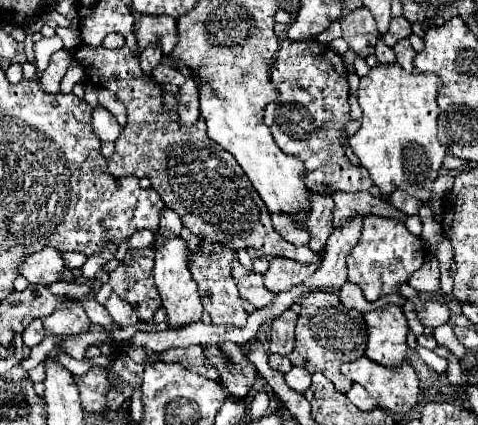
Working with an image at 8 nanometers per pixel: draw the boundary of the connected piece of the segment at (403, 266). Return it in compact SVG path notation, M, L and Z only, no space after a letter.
M366 215L360 239L348 255L348 281L356 283L368 301L376 301L382 295L398 293L398 287L408 283L412 273L422 267L426 253L420 237L412 235L402 221Z

